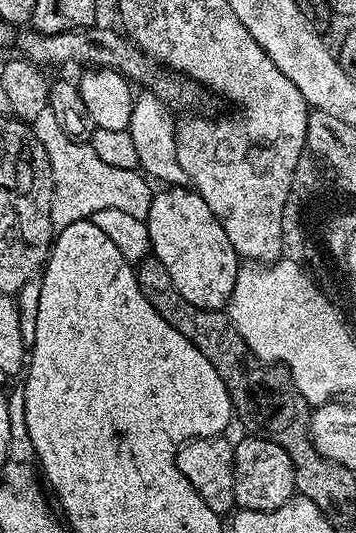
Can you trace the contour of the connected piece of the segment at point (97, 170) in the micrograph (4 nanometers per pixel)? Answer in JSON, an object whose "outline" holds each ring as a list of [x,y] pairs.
{"outline":[[[48,107],[35,118],[33,130],[37,141],[45,145],[45,153],[49,153],[49,165],[55,182],[51,225],[56,232],[82,219],[90,219],[91,215],[105,209],[121,209],[130,216],[146,220],[153,187],[138,170],[119,169],[101,161],[90,145],[65,134]]]}

